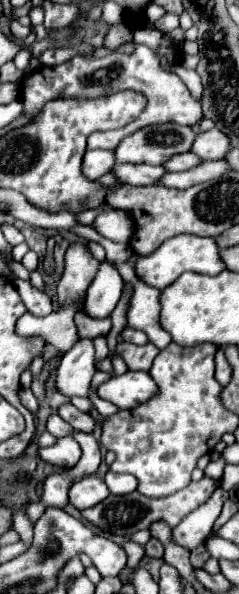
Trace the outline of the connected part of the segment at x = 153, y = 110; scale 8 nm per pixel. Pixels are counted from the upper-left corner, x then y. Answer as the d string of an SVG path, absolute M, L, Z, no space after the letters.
M136 44L134 54L122 54L114 50L106 58L82 58L74 56L72 60L46 68L46 72L38 72L38 68L28 76L26 84L22 84L20 90L20 100L24 104L24 114L26 116L38 116L48 100L56 98L100 98L110 92L122 92L122 90L132 90L140 92L146 96L146 108L140 118L134 122L126 124L124 128L118 130L108 130L108 132L94 132L88 136L88 148L104 148L112 150L116 144L128 136L128 132L136 132L136 128L144 128L148 124L164 124L164 122L174 122L182 126L194 126L202 120L202 106L192 94L188 92L186 84L176 76L160 68L160 58L154 50L150 50L144 44Z

